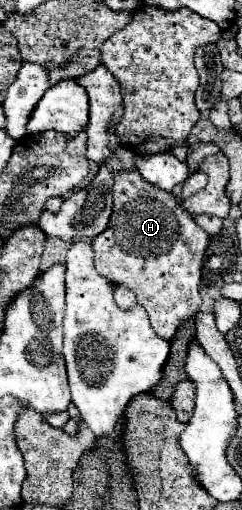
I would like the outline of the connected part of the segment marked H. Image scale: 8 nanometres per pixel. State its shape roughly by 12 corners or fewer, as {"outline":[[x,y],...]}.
{"outline":[[115,175],[95,269],[171,341],[201,309],[209,235],[173,193]]}

